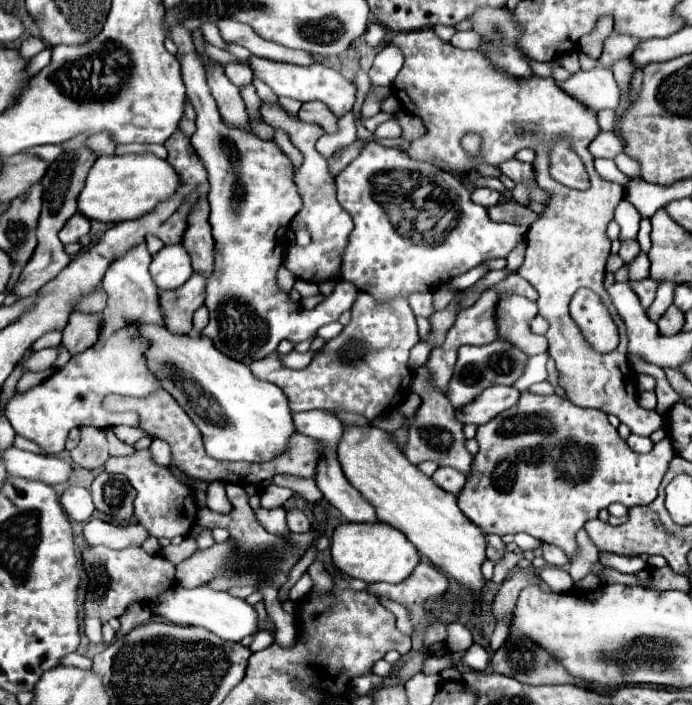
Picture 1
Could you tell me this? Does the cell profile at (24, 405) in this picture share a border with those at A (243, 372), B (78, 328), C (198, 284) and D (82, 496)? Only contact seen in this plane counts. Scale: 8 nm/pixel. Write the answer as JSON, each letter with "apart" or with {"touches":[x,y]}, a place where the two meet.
{"A":{"touches":[148,348]},"B":{"touches":[95,341]},"C":{"touches":[161,307]},"D":"apart"}

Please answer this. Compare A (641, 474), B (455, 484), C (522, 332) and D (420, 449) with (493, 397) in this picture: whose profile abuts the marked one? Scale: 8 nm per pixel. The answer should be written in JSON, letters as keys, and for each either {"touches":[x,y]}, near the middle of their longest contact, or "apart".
{"A":{"touches":[502,412]},"B":"apart","C":"apart","D":{"touches":[457,418]}}

